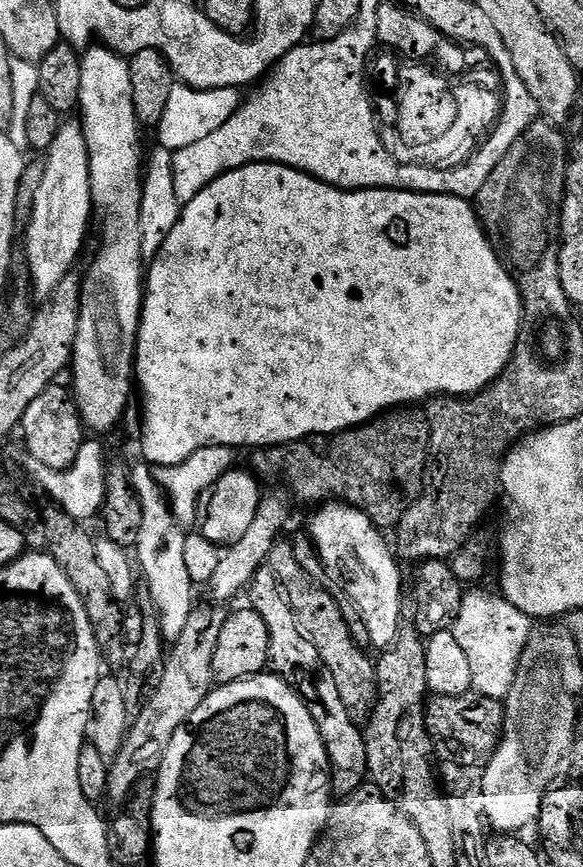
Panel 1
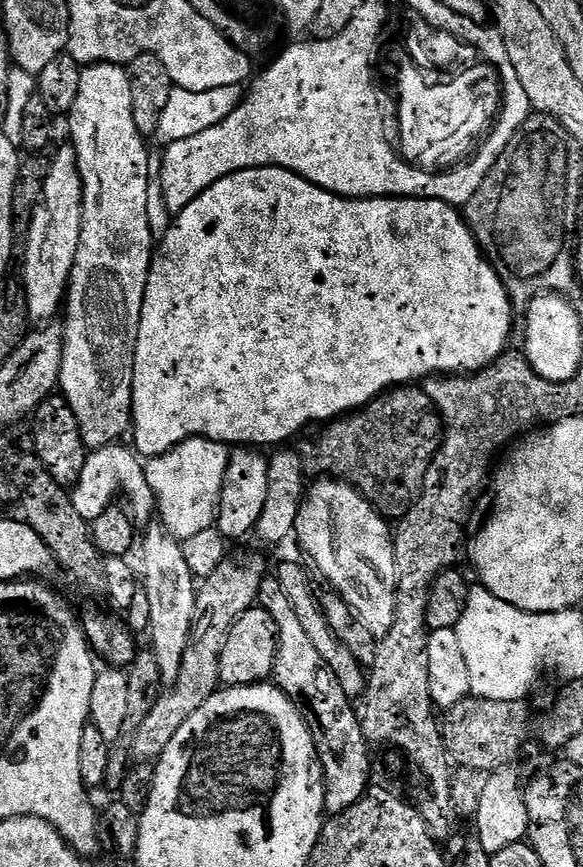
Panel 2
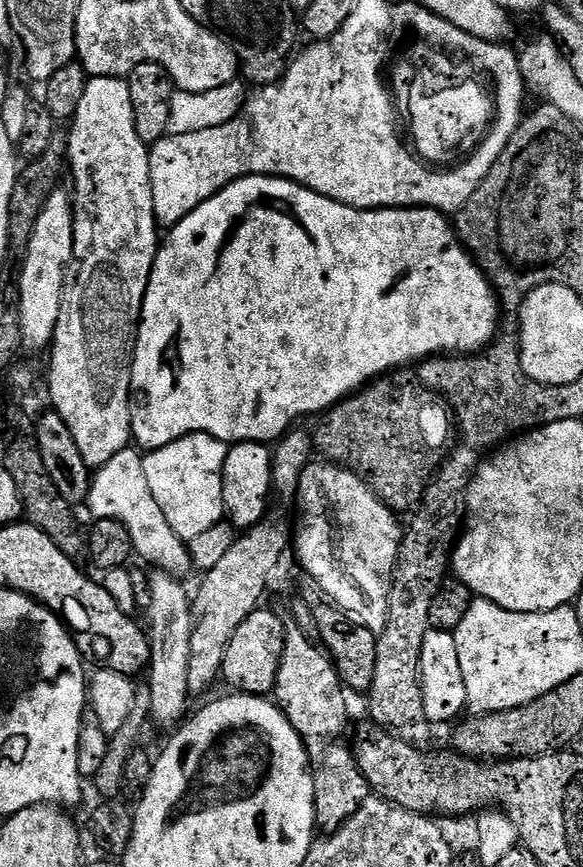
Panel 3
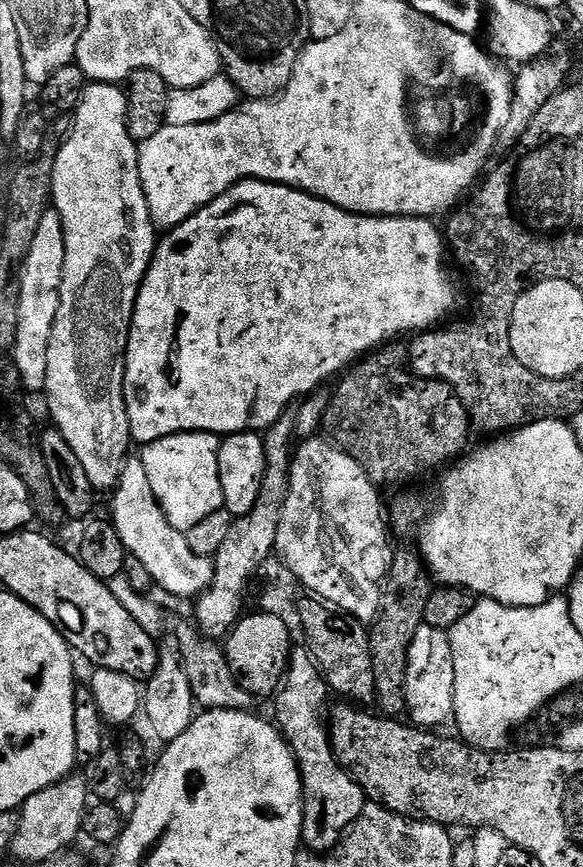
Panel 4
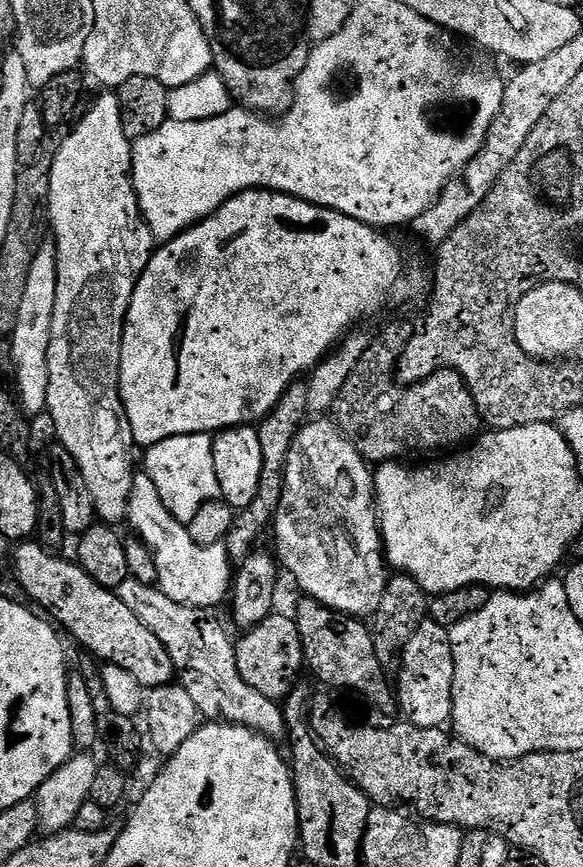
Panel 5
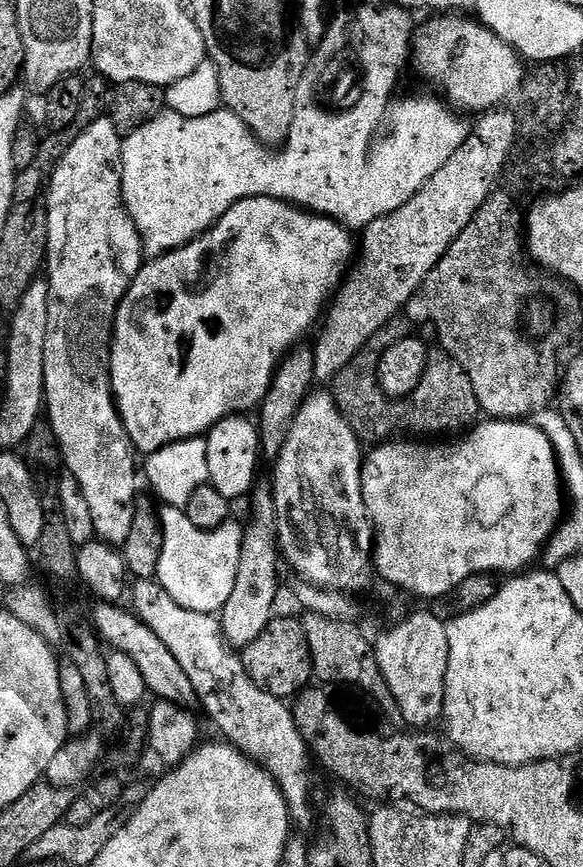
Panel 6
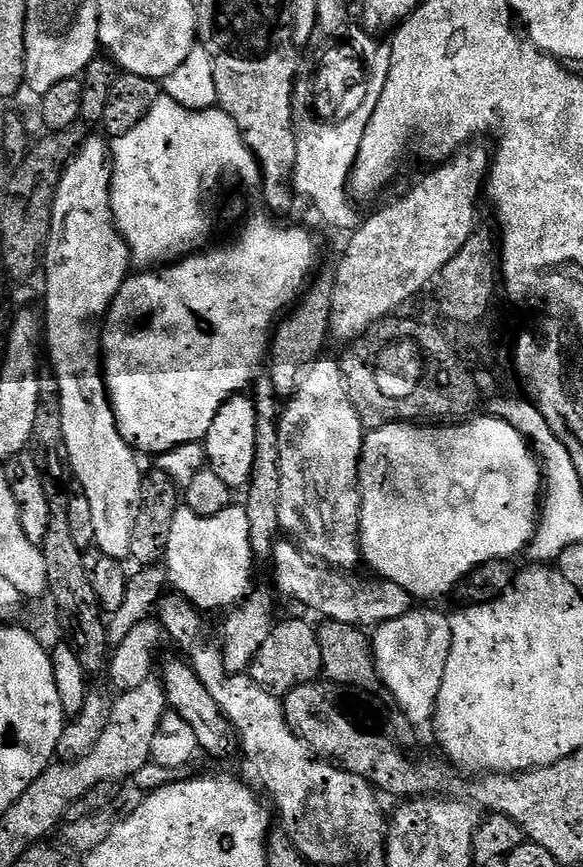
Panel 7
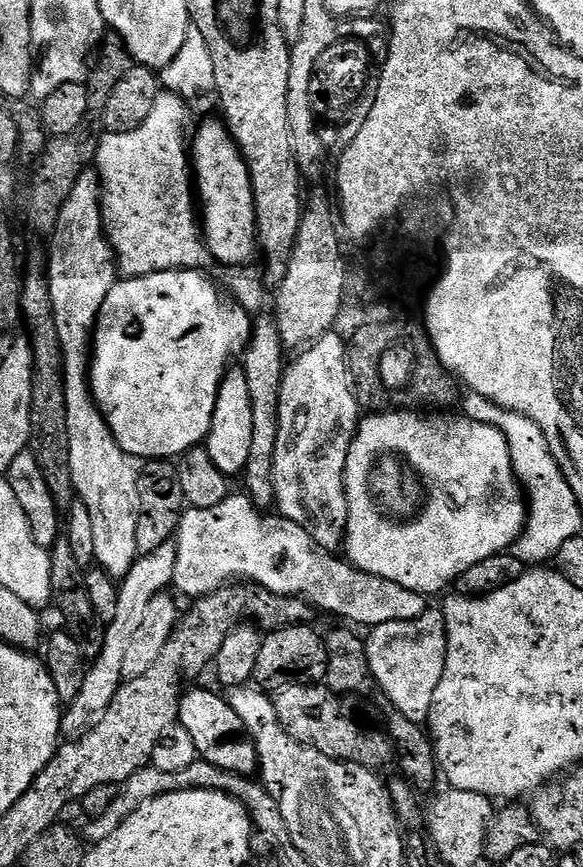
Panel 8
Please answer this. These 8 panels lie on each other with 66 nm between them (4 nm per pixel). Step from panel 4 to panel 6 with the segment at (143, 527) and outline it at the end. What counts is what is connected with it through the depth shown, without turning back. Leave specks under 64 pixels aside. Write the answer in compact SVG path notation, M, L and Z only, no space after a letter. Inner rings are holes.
M169 506L161 507L161 509L158 512L158 519L160 531L164 534L164 545L162 558L158 562L156 571L158 582L166 590L166 594L170 594L174 602L178 602L178 606L186 606L186 610L219 614L230 599L230 594L234 591L234 582L238 578L238 560L242 554L242 538L244 537L243 527L239 523L236 525L235 522L229 522L207 532L196 528L194 522L190 522L185 509Z

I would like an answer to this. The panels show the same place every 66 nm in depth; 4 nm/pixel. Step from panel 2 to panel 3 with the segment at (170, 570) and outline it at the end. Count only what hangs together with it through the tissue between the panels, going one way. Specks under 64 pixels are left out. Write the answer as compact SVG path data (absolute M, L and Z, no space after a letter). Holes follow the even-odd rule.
M163 570L150 576L150 606L146 609L148 645L152 657L146 669L146 686L150 690L151 717L162 724L175 725L189 711L188 679L190 678L190 638L192 637L192 602L190 592L183 588L177 577Z

